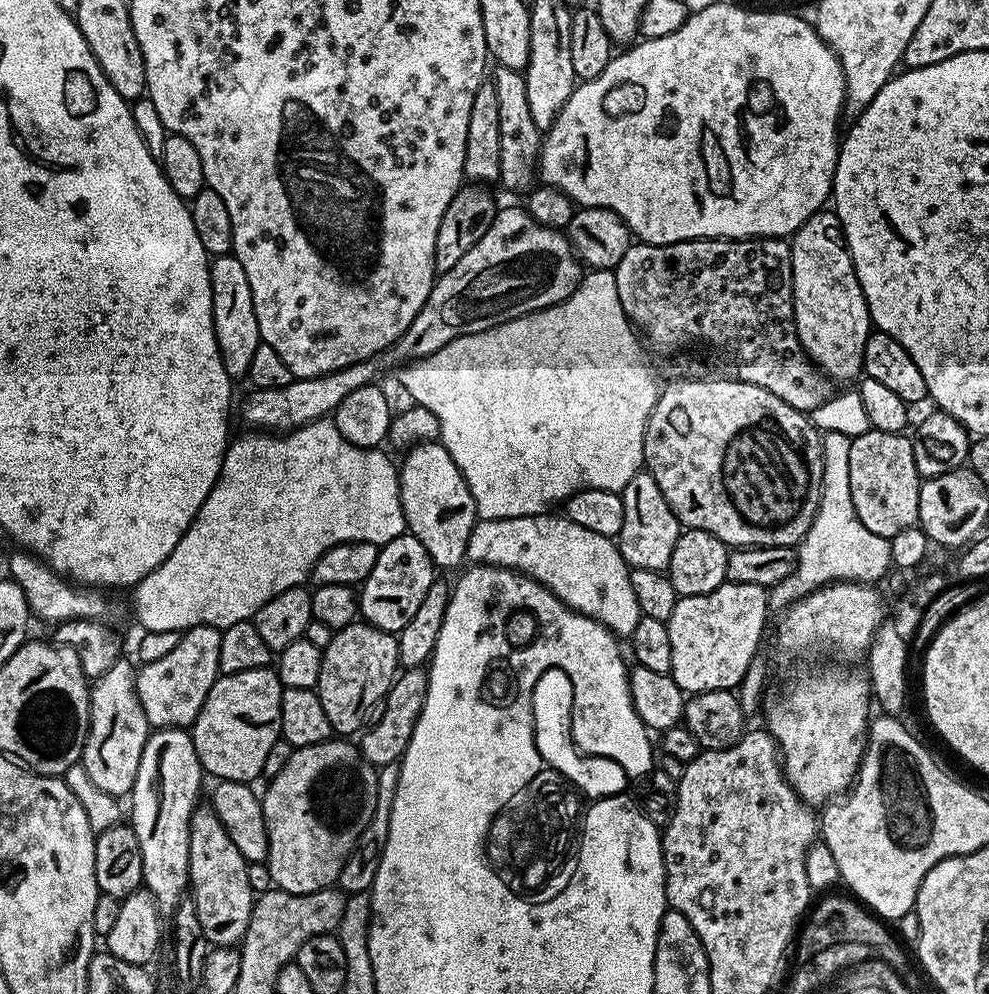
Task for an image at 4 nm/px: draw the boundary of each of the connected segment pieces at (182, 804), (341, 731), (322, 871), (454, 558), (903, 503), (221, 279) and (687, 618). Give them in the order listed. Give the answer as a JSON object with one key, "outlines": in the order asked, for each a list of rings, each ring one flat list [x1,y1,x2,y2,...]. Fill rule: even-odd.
{"outlines":[[[162,728,149,735,130,793,130,823,134,834,138,834,138,846,142,850,143,887,152,895,164,918,171,918,176,913,176,907,189,887,190,818,198,806,200,776,202,769,191,731]],[[357,622,333,631,330,646,322,651,324,657,316,693,320,695,326,718,330,718,333,733,348,738,351,732,359,733,365,727,364,719,368,711,372,707,375,709,391,690,392,681,396,679,400,668,398,642,391,632,378,630,373,624]],[[333,738,331,740,324,740,322,743,315,744,314,746,295,749,290,762,286,762,286,766,282,766,280,773,267,781,268,789,262,792,264,821,266,822,266,830,268,831,268,859,266,863,272,883,279,891,289,892,290,894,314,894,314,890,333,887,336,884,338,874,342,870,342,862,346,862,346,858,352,852,352,847,356,845,358,838,362,834,362,830,366,830,366,826,374,814,374,806,376,805,376,796,378,794,377,769,362,755,355,743,348,743,352,742,344,738]],[[425,442,417,444,405,451,404,465,401,463,398,468,400,478,400,501,404,511,404,522,407,531,426,546,430,554,433,565,437,569,452,568,461,559,465,559,465,548,470,538,471,530,476,524,478,517,476,515,476,503,470,494,468,484,464,476,458,470,452,455,444,449,444,445,439,442]],[[867,430,861,436,852,436,850,446,850,498,854,498,854,510,870,530,870,534,891,537,898,534,898,530,917,527,920,515,918,514,918,498,922,477,918,474,914,462,912,440,907,435,898,432,877,432]],[[231,254,215,257,211,261,210,271,212,274,212,321,222,366,226,366,228,376,244,378,247,377,250,362,254,359,254,350,258,350,258,346,262,343,258,330,258,318,254,314,254,302,250,294,250,282,246,278,246,270,242,270,242,262,238,262,238,258]],[[725,582,719,584,710,594,702,594,701,596,682,596,677,599,676,605,674,606,674,614,670,614,667,628,670,638,670,662,672,663,670,675,681,692,685,694,695,694,697,692,709,692,710,690,722,690,723,688,732,690,735,689,737,685,740,685,743,676,751,666,751,659,754,658,754,654,761,651,762,648,760,639,764,636,764,623,767,622,768,615,770,615,768,594,769,589,758,586,757,584,730,584]]]}

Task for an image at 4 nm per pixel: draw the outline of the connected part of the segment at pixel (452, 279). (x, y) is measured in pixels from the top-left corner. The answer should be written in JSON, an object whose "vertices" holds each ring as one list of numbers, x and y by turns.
{"vertices":[[501,207,494,222,490,222,490,230,486,230,486,234,482,234,482,238,474,242,470,251,462,254,458,266,443,273,433,283,430,298,426,298,422,310,418,310,414,322,410,322,410,326,401,334,400,339,387,349,386,356,389,356,396,366,413,360,423,360,425,356,442,350,442,346,446,346,457,336,485,332,508,320,517,320,518,317,526,316,530,312,538,312,541,308,561,304,576,289,581,279,581,265,572,251,567,235,561,229,542,226,523,207]]}

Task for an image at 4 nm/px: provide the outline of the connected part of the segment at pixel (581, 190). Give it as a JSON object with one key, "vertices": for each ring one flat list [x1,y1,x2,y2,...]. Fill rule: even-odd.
{"vertices":[[708,4,708,5,706,5,706,6,705,6,705,8,700,8,700,9,698,9,698,10,697,10,697,12,696,12,696,9,695,9,695,11,693,11,693,12,692,12,692,13,691,13,691,15,689,15,689,17,688,17,688,20,687,20,687,21,686,21,686,22,682,22,682,26,678,26,678,30,674,30,674,34,666,34,666,38,654,38,654,39,653,39,653,40,646,40,646,39,641,39,641,40,640,40,640,41,639,41,639,42,636,42,636,43,633,43,633,44,632,44,632,45,631,45,631,46,628,46,628,47,625,47,625,48,624,48,624,49,623,49,623,50,620,50,620,51,617,51,617,52,616,52,616,53,615,53,615,55,613,55,613,57,612,57,612,60,611,60,611,61,610,61,610,62,609,62,609,63,608,63,608,65,607,65,607,66,606,66,606,70,602,70,602,74,598,74,598,78,594,78,594,79,593,79,593,80,586,80,586,81,583,81,583,82,580,82,580,83,577,83,577,86,576,86,576,88,575,88,575,89,574,89,574,91,573,91,573,92,572,92,572,93,571,93,571,94,570,94,570,98,569,98,569,99,568,99,568,101,567,101,567,102,566,102,566,106,562,106,562,110,561,110,561,111,560,111,560,113,559,113,559,114,558,114,558,118,557,118,557,119,556,119,556,121,554,121,554,122,553,122,553,123,552,123,552,126,551,126,551,128,549,128,549,129,547,129,547,132,546,132,546,135,545,135,545,136,544,136,544,137,543,137,543,140,542,140,542,143,541,143,541,145,540,145,540,158,539,158,539,161,538,161,538,176,539,176,539,179,540,179,540,180,541,180,541,181,543,181,543,183,545,183,545,184,549,184,549,186,551,186,551,187,552,187,552,188,561,188,561,190,562,190,562,191,563,191,563,192,564,192,564,193,566,193,566,194,567,194,567,195,568,195,568,197,569,197,569,198,570,198,570,199,572,199,572,200,573,200,573,201,574,201,574,202,582,202,582,204,583,204,583,207,585,207,585,208,605,208,605,209,606,209,606,210,610,210,610,211,611,211,611,212,613,212,613,213,614,213,614,214,618,214,618,215,619,215,619,216,620,216,620,217,621,217,621,218,623,218,623,219,624,219,624,221,625,221,625,222,626,222,626,226,627,226,627,227,628,227,628,231,629,231,629,232,631,232,631,233,632,233,632,235,633,235,633,237,635,237,635,239,636,239,636,240,637,240,637,241,640,241,640,242,643,242,643,243,645,243,645,244,673,244,673,243,674,243,674,242,682,242,682,241,683,241,683,240,758,240,758,239,761,239,761,238,763,238,763,237,766,237,766,236,774,236,774,237,777,237,777,238,788,238,788,237,791,237,791,236,792,236,792,235,793,235,793,234,794,234,794,233,795,233,795,232,797,232,797,230,798,230,798,229,800,229,800,227,802,227,802,226,803,226,803,224,804,224,804,223,806,223,806,222,807,222,807,221,808,221,808,220,809,220,809,218,810,218,810,217,812,217,812,215,813,215,813,214,815,214,815,212,819,212,819,211,821,211,821,209,823,209,823,208,824,208,824,207,825,207,825,205,827,205,827,204,828,204,828,203,829,203,829,200,830,200,830,197,831,197,831,194,832,194,832,179,833,179,833,178,834,178,834,174,835,174,835,173,836,173,836,159,837,159,837,158,838,158,838,154,839,154,839,153,840,153,840,142,841,142,841,139,842,139,842,128,841,128,841,132,840,132,840,120,841,120,841,121,842,121,842,113,843,113,843,111,844,111,844,71,843,71,843,70,842,70,842,66,841,66,841,65,840,65,840,63,839,63,839,62,838,62,838,58,837,58,837,57,836,57,836,56,835,56,835,55,834,55,834,53,832,53,832,51,831,51,831,50,830,50,830,46,829,46,829,45,828,45,828,44,827,44,827,42,825,42,825,41,824,41,824,40,823,40,823,38,821,38,821,37,820,37,820,35,819,35,819,34,817,34,817,32,816,32,816,29,815,29,815,27,813,27,813,25,812,25,812,24,811,24,811,23,809,23,809,21,808,21,808,24,807,24,807,22,806,22,806,21,804,21,804,20,803,20,803,18,802,18,802,17,800,17,800,16,795,16,795,14,794,14,794,13,792,13,792,12,751,12,751,10,750,10,750,9,748,9,748,8,739,8,739,6,738,6,738,5,736,5,736,4]]}

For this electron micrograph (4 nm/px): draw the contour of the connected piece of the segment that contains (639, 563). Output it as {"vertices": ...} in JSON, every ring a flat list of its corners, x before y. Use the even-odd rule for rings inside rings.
{"vertices":[[641,470,626,482,620,492,624,513,622,514,622,530,618,537,618,545,622,558,629,569,654,570,664,572,670,558,674,554,674,546,678,542,682,525,680,519,670,510,662,490,658,490,658,482,647,470]]}

